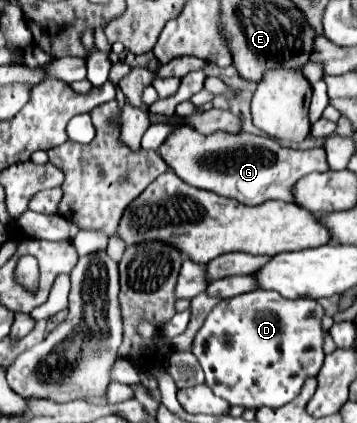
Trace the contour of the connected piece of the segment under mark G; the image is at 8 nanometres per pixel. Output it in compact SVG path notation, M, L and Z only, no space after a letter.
M184 126L168 136L160 146L160 156L176 172L180 180L194 188L210 190L224 198L256 206L266 200L294 202L294 184L312 172L328 172L324 148L292 150L280 146L274 138L254 134L210 134L202 136L194 128Z

